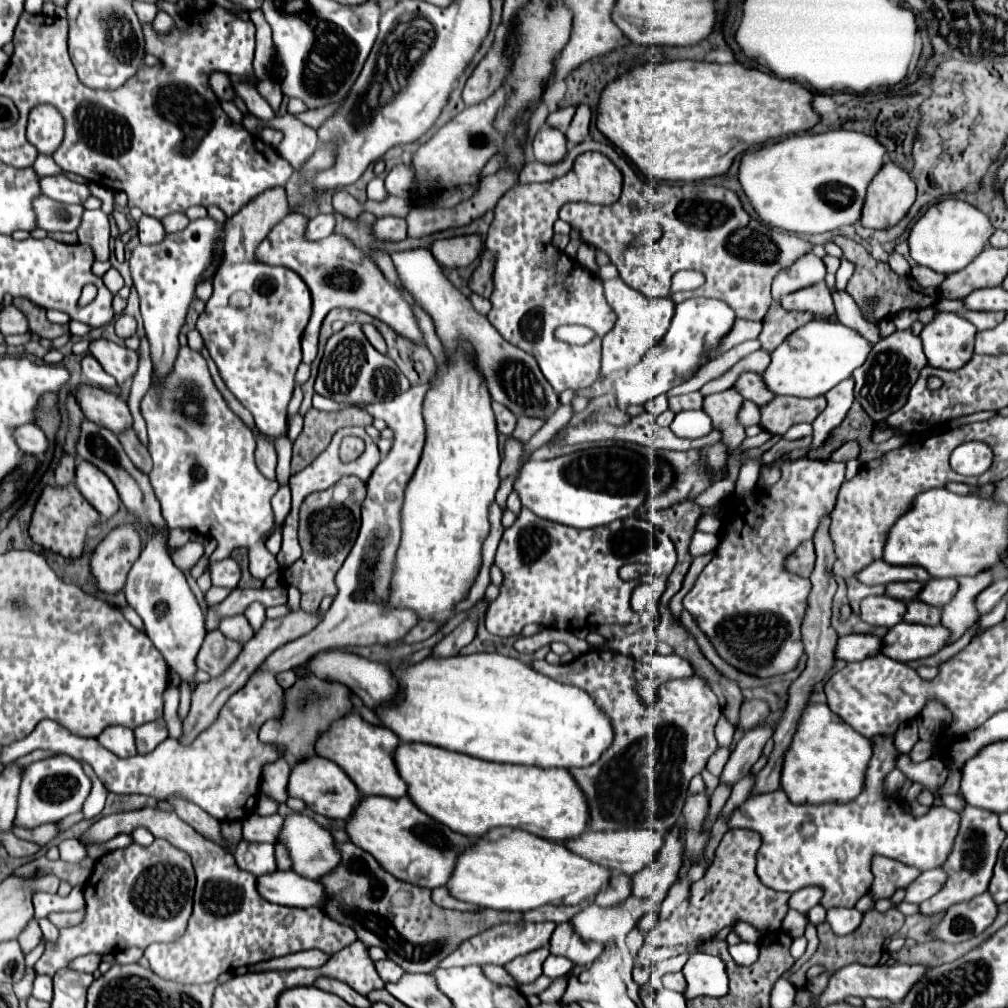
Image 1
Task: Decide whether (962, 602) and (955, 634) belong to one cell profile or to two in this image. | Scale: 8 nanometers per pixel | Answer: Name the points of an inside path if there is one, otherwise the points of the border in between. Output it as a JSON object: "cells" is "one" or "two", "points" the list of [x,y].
{"cells":"one","points":[[957,618]]}

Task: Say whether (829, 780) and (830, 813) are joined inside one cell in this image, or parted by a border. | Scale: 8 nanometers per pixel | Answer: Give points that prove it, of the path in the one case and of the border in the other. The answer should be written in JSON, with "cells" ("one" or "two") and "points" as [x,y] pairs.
{"cells":"two","points":[[791,802],[795,805],[823,804],[831,803],[831,801],[849,802],[860,794],[864,785],[867,767]]}

